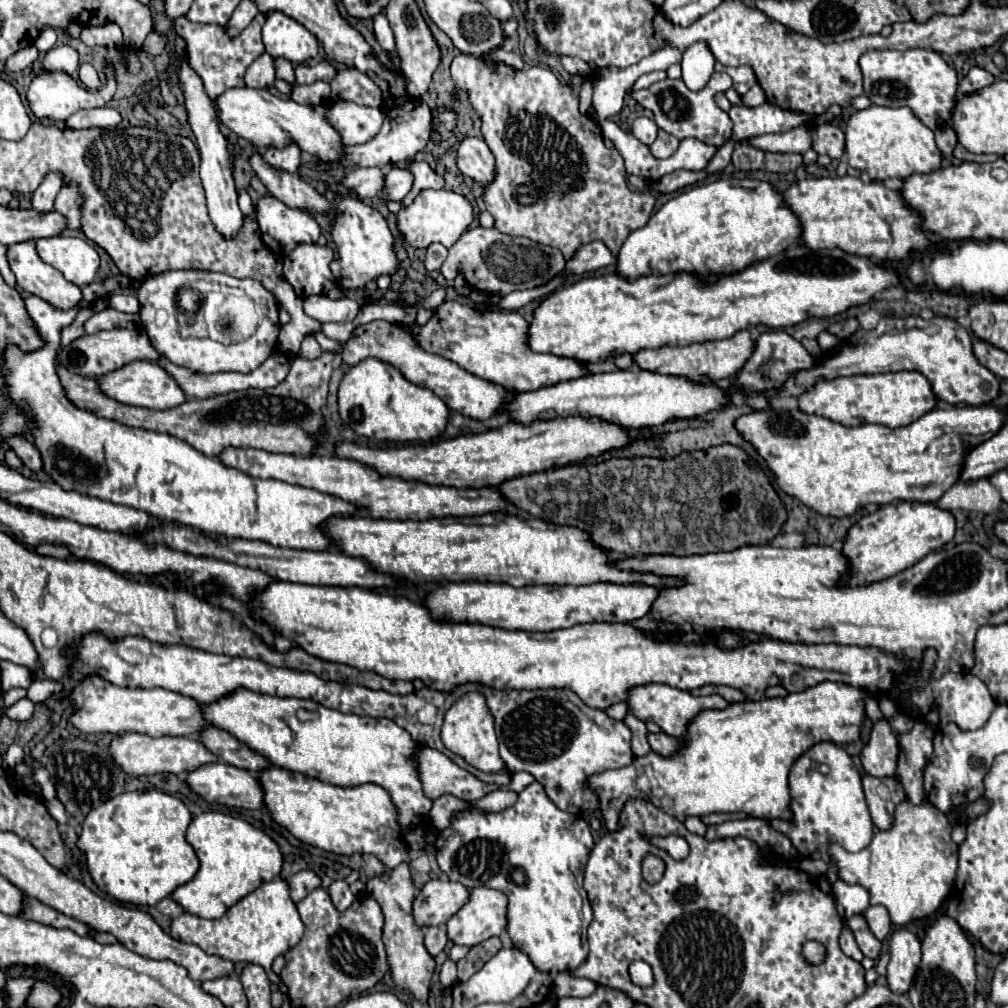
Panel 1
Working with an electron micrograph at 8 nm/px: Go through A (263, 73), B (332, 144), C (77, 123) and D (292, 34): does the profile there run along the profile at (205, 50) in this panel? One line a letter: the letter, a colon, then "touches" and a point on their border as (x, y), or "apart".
A: touches (248, 67)
B: touches (227, 89)
C: apart
D: touches (261, 34)

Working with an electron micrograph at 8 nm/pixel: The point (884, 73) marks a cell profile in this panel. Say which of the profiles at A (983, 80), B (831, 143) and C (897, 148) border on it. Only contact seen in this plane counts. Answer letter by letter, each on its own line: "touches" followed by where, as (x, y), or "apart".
A: touches (958, 87)
B: apart
C: touches (910, 109)

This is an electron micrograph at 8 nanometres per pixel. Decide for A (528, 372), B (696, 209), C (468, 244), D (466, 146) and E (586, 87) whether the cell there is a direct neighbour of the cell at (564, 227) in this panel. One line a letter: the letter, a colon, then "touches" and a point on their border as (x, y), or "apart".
A: apart
B: touches (633, 231)
C: touches (533, 240)
D: touches (494, 159)
E: touches (578, 107)

